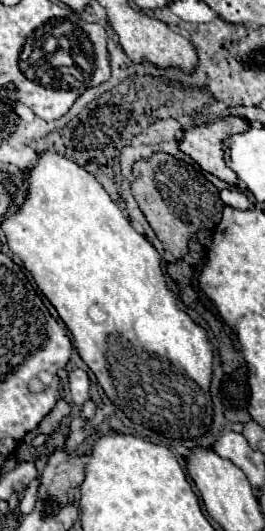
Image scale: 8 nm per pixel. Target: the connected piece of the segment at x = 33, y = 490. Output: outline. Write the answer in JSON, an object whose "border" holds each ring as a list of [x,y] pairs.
{"border":[[[35,478],[35,480],[27,486],[27,490],[23,492],[23,498],[21,498],[21,502],[19,502],[21,514],[29,514],[29,512],[33,510],[35,500],[37,500],[37,488],[39,488],[39,480]]]}

